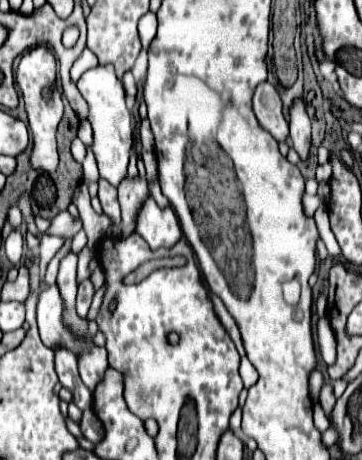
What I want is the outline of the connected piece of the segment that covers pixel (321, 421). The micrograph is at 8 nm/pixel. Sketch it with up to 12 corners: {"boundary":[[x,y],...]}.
{"boundary":[[319,402],[313,404],[313,420],[323,433],[330,422]]}

